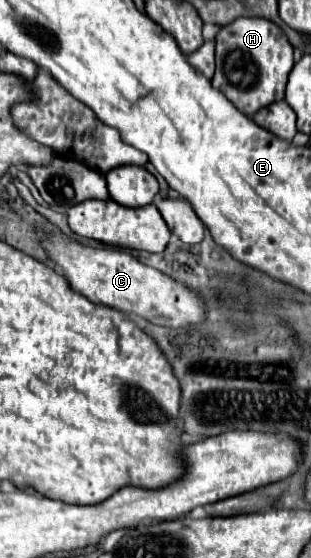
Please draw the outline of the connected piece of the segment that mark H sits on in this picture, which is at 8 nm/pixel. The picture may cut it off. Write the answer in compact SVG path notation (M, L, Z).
M241 17L221 27L215 39L217 69L211 83L215 89L223 91L241 113L253 117L255 111L283 99L287 75L293 67L293 47L275 23L267 19Z

